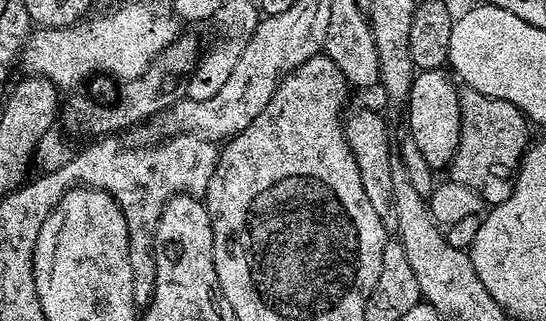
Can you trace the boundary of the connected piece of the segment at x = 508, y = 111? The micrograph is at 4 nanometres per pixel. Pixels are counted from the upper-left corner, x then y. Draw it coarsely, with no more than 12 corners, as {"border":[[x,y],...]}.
{"border":[[460,88],[447,175],[495,206],[512,193],[530,121]]}

